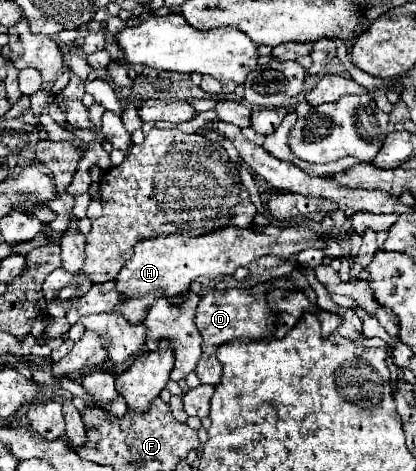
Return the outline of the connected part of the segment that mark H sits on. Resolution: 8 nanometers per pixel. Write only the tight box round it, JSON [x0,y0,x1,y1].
[116,228,324,324]

